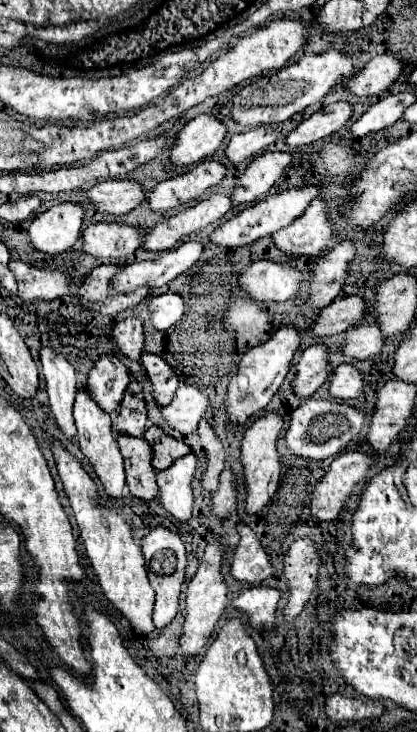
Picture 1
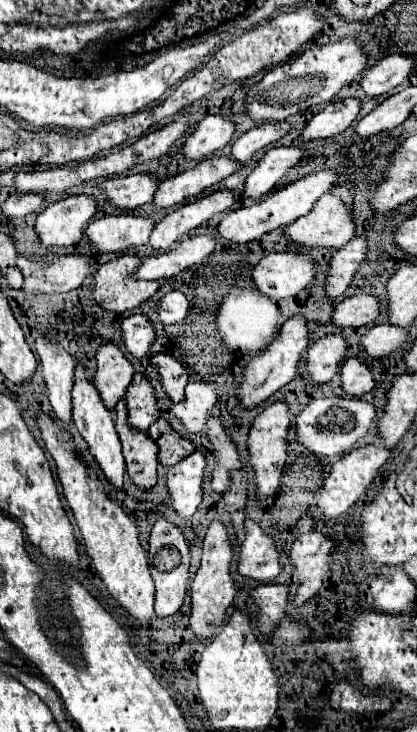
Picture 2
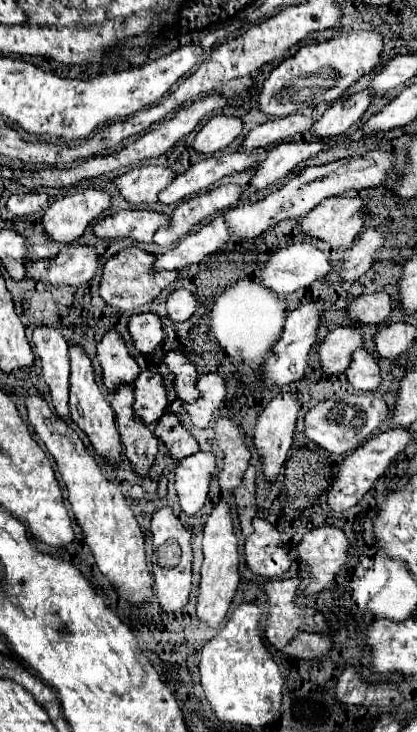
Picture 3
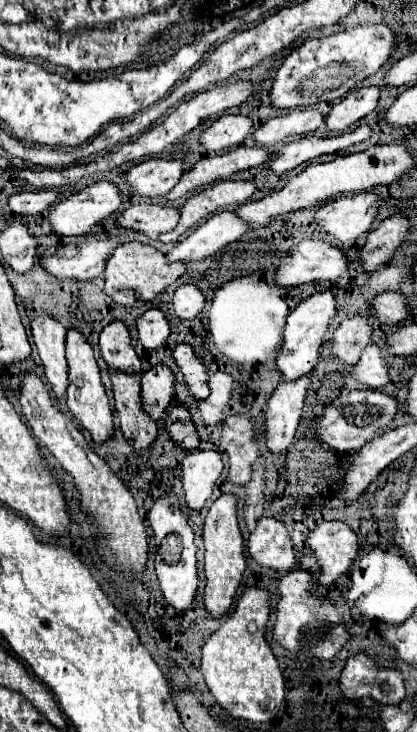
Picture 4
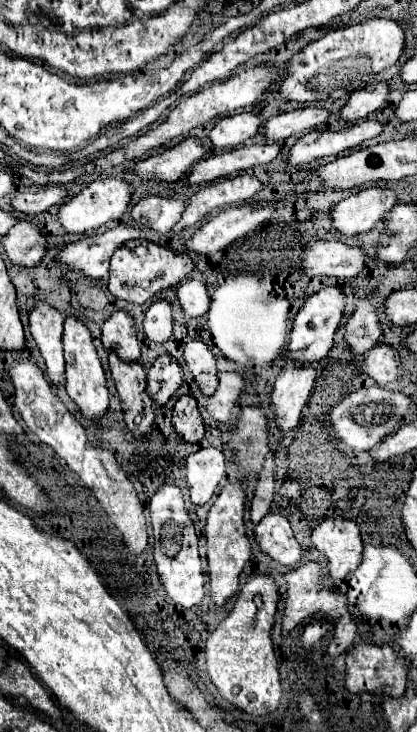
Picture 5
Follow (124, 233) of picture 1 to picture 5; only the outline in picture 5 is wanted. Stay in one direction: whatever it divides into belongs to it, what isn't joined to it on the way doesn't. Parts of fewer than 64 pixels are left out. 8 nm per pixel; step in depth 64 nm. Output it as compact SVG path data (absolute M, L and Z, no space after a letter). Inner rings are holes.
M150 194L142 198L136 206L132 206L130 216L142 228L150 228L158 234L168 234L172 226L180 220L184 208L186 208L184 200L176 200L174 196L166 198L166 196Z

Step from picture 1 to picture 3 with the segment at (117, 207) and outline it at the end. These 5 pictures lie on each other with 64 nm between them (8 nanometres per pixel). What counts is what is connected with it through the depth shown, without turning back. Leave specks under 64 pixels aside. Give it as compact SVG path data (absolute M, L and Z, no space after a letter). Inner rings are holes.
M142 166L114 178L114 184L126 202L138 206L138 204L156 202L158 192L164 190L172 180L174 172L170 168Z

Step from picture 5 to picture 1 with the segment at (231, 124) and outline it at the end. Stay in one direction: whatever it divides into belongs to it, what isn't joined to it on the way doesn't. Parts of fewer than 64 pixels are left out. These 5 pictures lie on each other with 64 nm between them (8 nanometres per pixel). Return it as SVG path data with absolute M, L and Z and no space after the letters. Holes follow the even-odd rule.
M202 114L190 120L172 142L168 160L174 166L192 166L212 156L226 136L226 126L214 116Z

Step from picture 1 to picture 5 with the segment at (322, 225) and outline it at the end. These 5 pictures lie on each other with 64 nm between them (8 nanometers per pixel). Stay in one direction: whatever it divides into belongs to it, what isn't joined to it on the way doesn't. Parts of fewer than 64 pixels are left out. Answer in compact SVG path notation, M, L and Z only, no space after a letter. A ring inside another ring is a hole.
M364 188L358 194L350 194L330 210L330 220L340 234L354 236L374 228L380 220L388 218L396 206L396 192L390 188Z

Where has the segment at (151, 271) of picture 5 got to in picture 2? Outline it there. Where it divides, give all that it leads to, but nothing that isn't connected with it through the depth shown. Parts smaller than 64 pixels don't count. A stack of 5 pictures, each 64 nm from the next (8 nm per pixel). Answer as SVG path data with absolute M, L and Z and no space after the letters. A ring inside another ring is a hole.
M122 254L122 256L108 260L106 264L102 264L94 274L94 284L92 284L94 302L108 312L122 314L126 310L138 308L142 302L146 302L150 296L154 296L156 290L160 288L158 282L136 282L130 278L130 272L134 272L140 262L142 262L142 258L136 254Z

